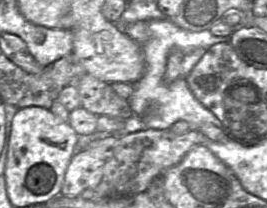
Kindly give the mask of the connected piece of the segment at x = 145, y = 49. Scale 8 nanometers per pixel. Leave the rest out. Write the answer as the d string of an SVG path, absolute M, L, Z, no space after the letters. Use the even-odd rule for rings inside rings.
M170 19L138 21L130 24L118 22L115 25L118 30L140 45L145 63L144 74L138 81L131 83L133 92L127 99L133 115L125 121L124 128L119 131L112 133L96 131L90 135L79 136L77 150L84 150L91 142L99 139L119 138L145 129L169 129L180 120L191 124L194 130L198 130L204 124L222 127L220 120L195 98L185 78L211 46L229 41L229 38L213 36L210 31L188 31L176 26ZM172 50L177 50L184 55L180 78L172 83L165 83L164 73ZM150 104L157 104L157 114L146 115L146 109Z

